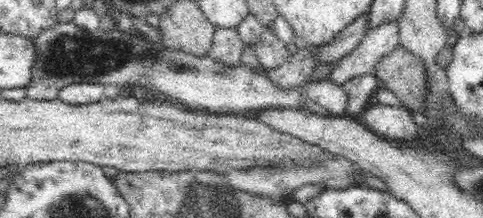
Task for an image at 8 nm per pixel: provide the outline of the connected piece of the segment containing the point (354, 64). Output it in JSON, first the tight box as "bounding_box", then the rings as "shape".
{"bounding_box":[330,21,399,86],"shape":[[[398,21],[382,23],[366,32],[356,49],[345,55],[330,73],[330,82],[343,86],[354,77],[375,76],[374,65],[399,45]]]}

